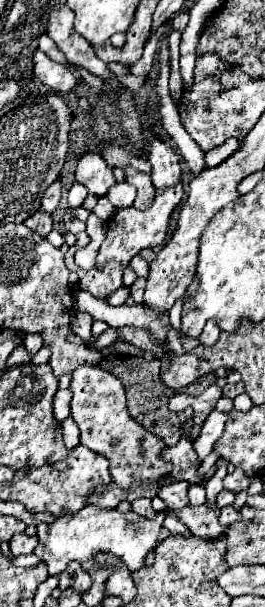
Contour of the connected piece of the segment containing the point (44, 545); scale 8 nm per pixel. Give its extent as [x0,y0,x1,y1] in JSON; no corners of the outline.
[34,505,164,582]

